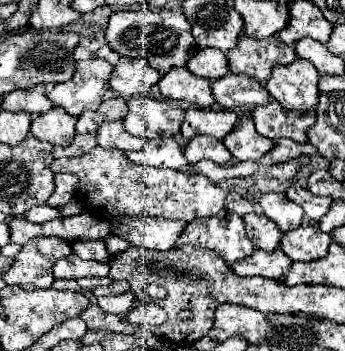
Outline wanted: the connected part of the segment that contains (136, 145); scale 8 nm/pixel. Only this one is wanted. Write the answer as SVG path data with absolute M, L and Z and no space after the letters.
M107 121L97 129L97 143L105 149L121 149L121 151L135 151L145 145L143 139L127 133L123 129L123 121Z

